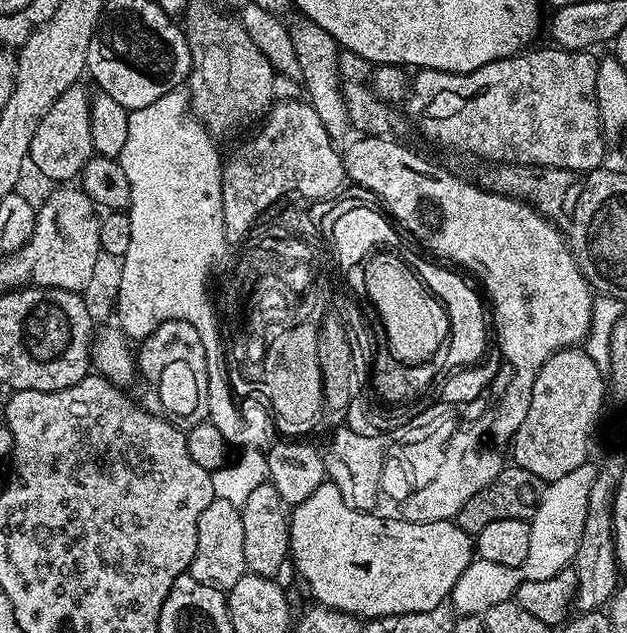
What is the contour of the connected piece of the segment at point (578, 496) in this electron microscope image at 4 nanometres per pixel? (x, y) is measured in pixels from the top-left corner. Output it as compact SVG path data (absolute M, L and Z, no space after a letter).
M588 461L580 465L580 469L572 469L572 473L549 484L542 495L543 503L538 503L533 508L532 518L529 520L528 557L524 557L524 565L509 567L477 557L471 559L468 569L460 573L460 581L456 581L452 589L449 606L454 606L459 616L482 616L488 609L492 609L492 605L500 605L513 599L516 589L520 589L524 581L545 581L546 578L556 577L556 573L571 566L576 557L576 548L580 545L580 533L584 533L588 495L592 490L592 481L596 481L597 472L597 466Z

